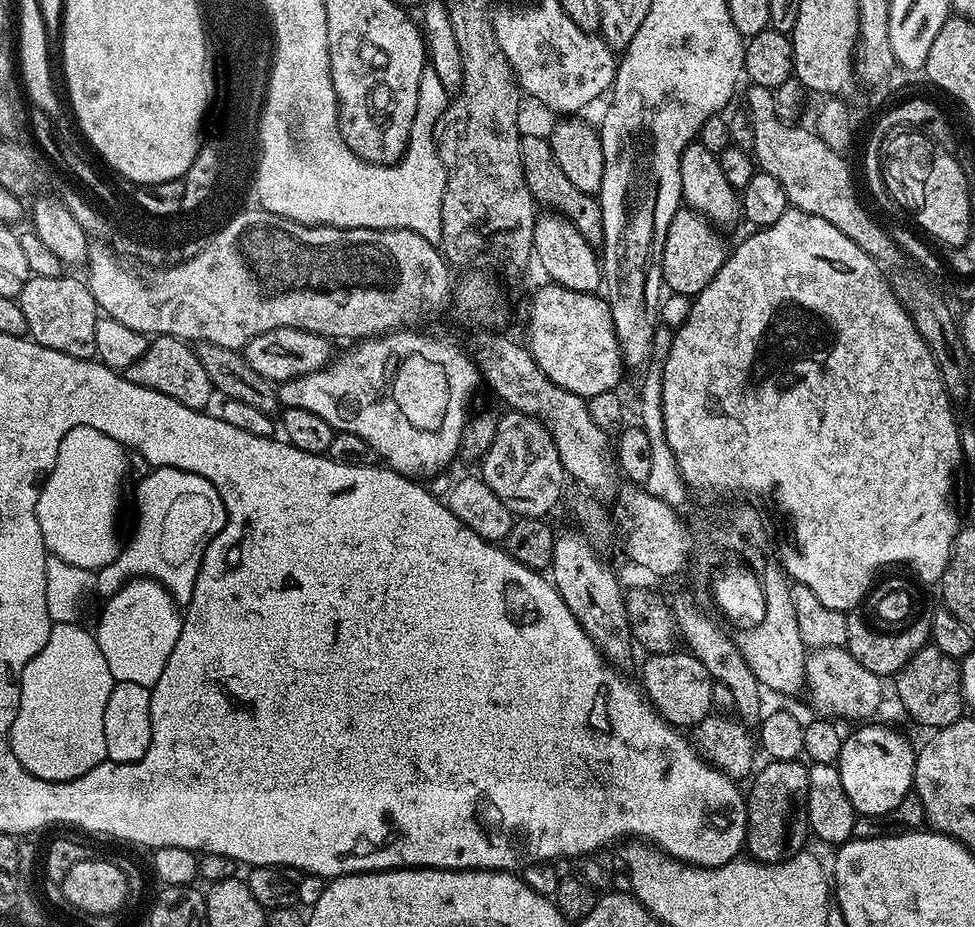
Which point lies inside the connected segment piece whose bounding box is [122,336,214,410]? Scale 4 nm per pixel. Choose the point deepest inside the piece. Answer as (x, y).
(171, 366)

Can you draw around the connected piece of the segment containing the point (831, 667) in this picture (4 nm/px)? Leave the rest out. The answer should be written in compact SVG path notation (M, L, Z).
M843 648L815 649L805 659L805 677L809 687L814 686L814 700L817 706L830 713L862 722L871 719L874 711L882 704L884 684L881 677L862 666L853 658L848 650Z

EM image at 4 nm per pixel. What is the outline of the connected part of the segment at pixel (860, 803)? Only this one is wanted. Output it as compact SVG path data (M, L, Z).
M875 722L865 723L857 732L847 733L844 736L844 745L840 751L838 767L842 778L842 787L846 789L846 798L854 806L854 810L861 816L873 816L874 814L886 814L886 810L894 810L902 798L906 798L914 788L912 775L916 769L916 752L908 745L904 736L899 736L892 728L883 728Z

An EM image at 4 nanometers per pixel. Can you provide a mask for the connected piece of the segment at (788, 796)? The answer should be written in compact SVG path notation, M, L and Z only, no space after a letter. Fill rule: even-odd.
M769 759L764 769L751 777L752 789L747 789L748 832L744 835L746 852L760 864L780 864L784 860L805 851L807 840L810 840L808 827L808 769L803 759L774 760Z

